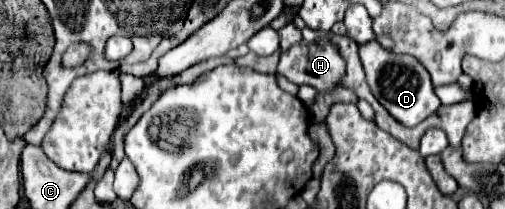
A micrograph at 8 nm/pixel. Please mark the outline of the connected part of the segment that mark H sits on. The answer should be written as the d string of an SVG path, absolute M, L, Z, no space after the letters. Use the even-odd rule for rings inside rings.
M300 41L280 53L278 73L296 85L310 85L316 91L332 91L340 85L342 73L346 73L346 61L330 41L318 41L318 45Z

